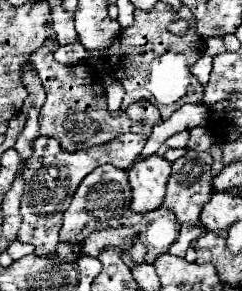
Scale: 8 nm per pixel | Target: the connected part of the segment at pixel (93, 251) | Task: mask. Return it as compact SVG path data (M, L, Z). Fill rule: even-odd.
M161 207L161 209L155 209L155 213L145 213L145 215L139 215L139 213L131 211L131 209L125 209L125 213L123 213L123 217L121 217L121 225L119 225L117 229L93 231L93 233L85 239L85 243L81 243L81 253L83 253L83 255L89 255L89 257L97 257L99 251L101 251L103 247L107 247L107 245L115 245L115 247L119 247L121 251L127 251L127 249L131 247L133 237L137 237L137 239L147 247L147 259L149 259L149 263L153 263L159 255L167 253L169 247L177 241L179 229L181 229L181 225L179 225L179 221L175 219L175 213L173 213L171 209L163 209L163 207Z

